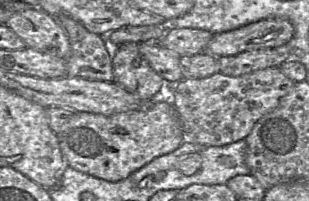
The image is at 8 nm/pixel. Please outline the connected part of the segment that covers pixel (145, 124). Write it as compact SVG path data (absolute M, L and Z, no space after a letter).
M164 98L147 101L138 109L112 115L75 113L64 130L56 135L65 159L65 167L72 167L109 182L118 182L127 178L153 159L175 151L184 141L184 132L178 113L171 102Z

